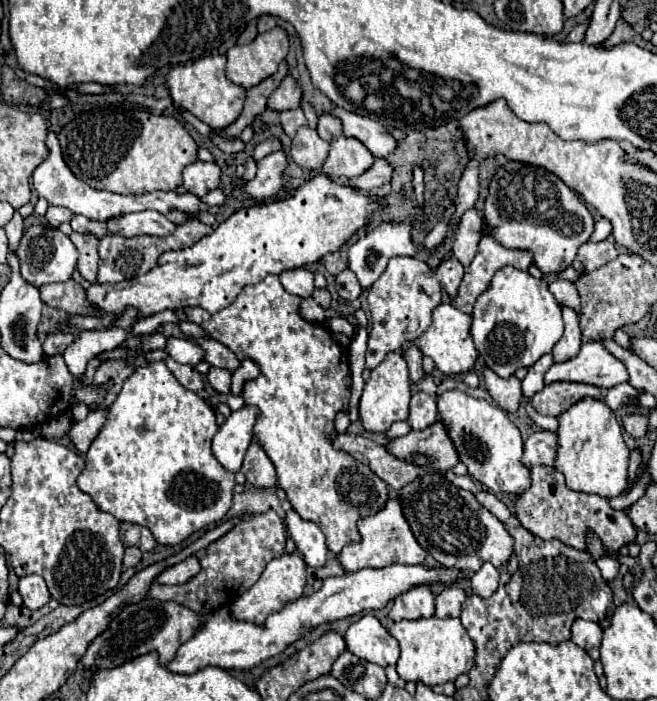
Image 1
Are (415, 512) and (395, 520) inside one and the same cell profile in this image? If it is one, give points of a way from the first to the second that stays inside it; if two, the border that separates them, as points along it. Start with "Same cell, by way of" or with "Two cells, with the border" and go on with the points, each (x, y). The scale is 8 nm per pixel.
Two cells, with the border (397, 493), (401, 498), (405, 517), (408, 519), (417, 541), (426, 552)

